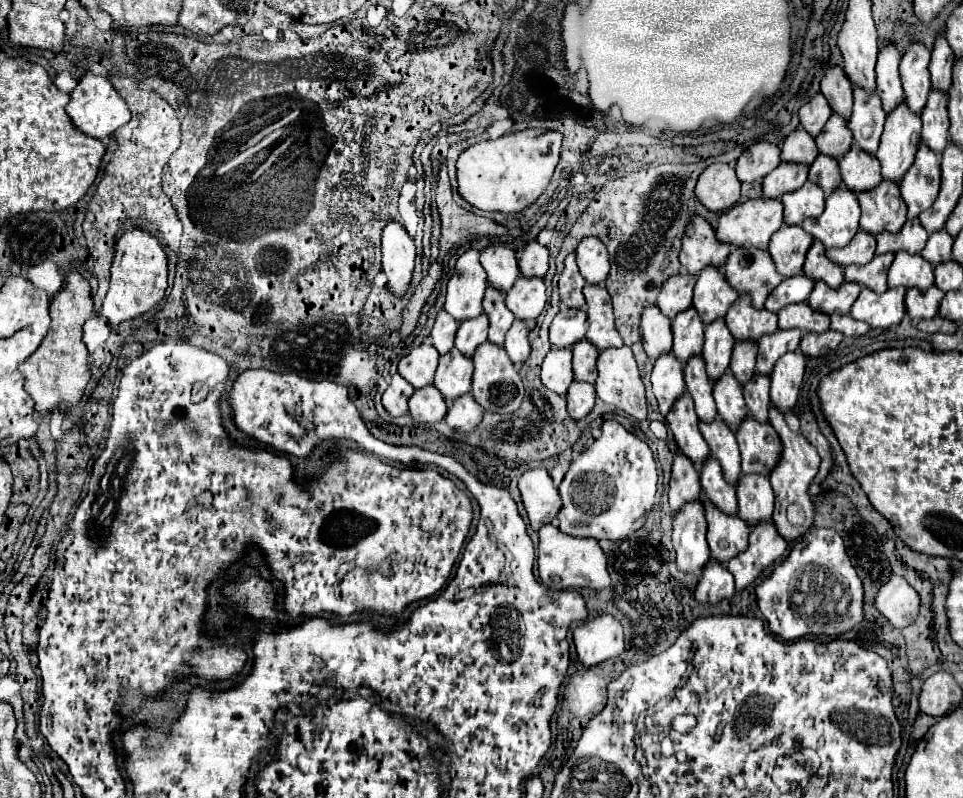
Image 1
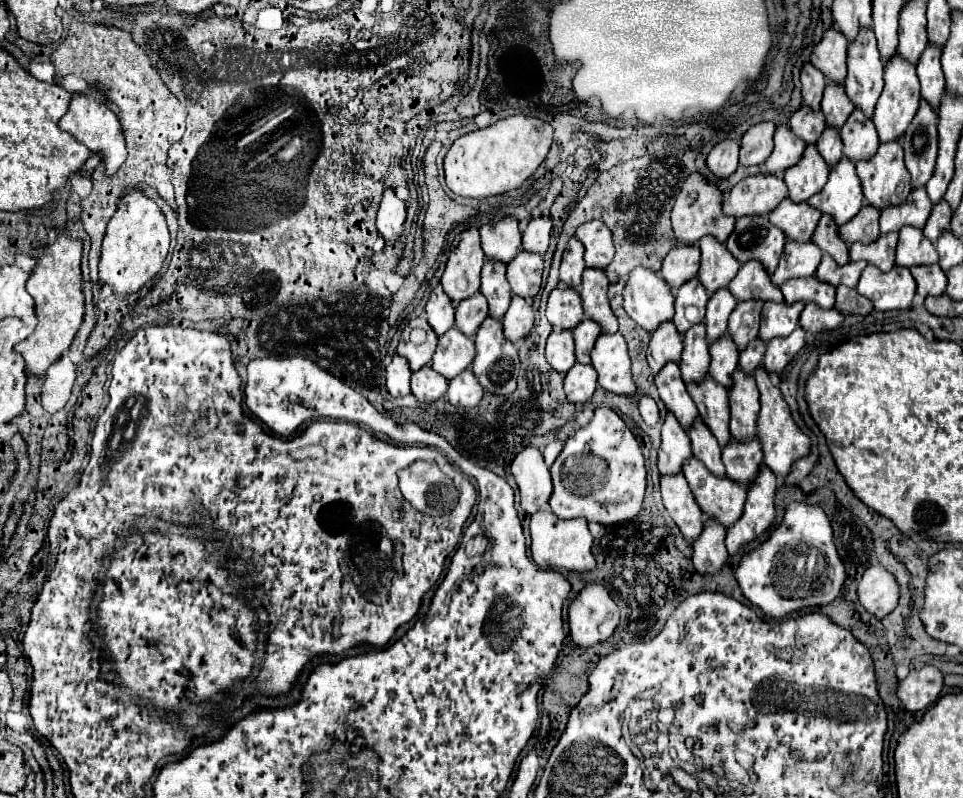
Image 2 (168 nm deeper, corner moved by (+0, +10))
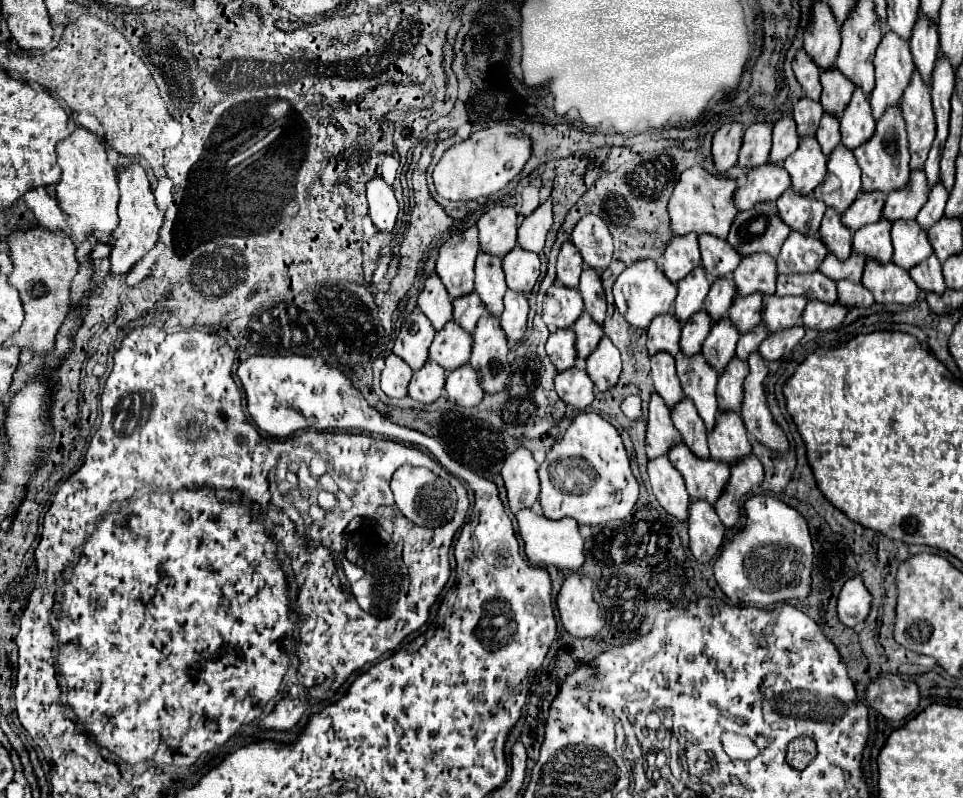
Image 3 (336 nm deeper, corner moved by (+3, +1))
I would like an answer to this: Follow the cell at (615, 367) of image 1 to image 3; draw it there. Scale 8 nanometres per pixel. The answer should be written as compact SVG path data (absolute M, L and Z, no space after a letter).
M602 337L596 351L586 359L586 371L598 391L608 391L618 383L622 371L620 351L608 337Z

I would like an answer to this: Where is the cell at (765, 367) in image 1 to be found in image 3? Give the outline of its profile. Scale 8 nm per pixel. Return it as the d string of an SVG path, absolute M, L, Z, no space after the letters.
M770 295L764 301L766 305L762 311L762 323L770 333L798 325L800 315L808 303L806 297L776 297L776 295Z

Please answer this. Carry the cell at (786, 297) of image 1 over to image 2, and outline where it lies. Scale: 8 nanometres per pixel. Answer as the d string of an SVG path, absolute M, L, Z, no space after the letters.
M787 242L781 260L771 276L773 284L781 286L785 280L795 276L813 276L821 262L821 256L823 256L821 248L817 248L813 242L805 242L805 244Z

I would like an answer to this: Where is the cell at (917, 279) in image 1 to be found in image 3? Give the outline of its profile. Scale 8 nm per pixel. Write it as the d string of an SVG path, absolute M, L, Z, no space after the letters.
M894 221L892 223L892 261L910 271L914 265L926 261L932 255L930 243L926 241L926 231L916 221Z

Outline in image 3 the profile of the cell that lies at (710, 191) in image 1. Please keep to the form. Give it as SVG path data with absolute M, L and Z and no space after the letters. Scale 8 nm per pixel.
M740 123L722 125L712 139L712 161L718 173L726 173L738 161L744 127Z

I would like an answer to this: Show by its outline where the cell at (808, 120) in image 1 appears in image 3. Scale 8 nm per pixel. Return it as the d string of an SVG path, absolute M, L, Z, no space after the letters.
M800 51L796 55L796 61L792 63L792 69L794 69L794 75L796 75L798 83L802 85L804 97L808 97L812 101L818 101L820 93L822 93L820 69L810 61L810 57L804 51Z

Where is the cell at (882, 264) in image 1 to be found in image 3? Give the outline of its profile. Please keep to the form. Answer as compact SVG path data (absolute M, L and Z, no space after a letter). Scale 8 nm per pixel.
M878 221L878 225L866 225L866 229L858 229L854 233L852 253L874 259L882 265L892 261L892 241L890 241L890 223Z

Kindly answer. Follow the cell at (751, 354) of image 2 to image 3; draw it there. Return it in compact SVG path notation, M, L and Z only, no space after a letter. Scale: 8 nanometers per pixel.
M758 325L758 329L754 329L754 333L746 333L746 337L740 337L738 347L736 347L736 357L746 361L754 351L758 351L760 343L766 339L766 329L762 329L762 325Z

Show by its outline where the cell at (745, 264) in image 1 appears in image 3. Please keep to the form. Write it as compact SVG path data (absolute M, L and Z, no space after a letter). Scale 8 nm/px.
M756 205L754 209L736 215L726 241L742 257L768 253L776 259L788 235L790 229L780 221L776 205Z

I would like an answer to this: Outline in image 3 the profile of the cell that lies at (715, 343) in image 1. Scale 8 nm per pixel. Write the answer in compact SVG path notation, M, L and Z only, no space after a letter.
M714 281L706 297L704 311L710 315L712 323L718 323L730 311L732 301L734 301L734 285L730 285L730 281Z

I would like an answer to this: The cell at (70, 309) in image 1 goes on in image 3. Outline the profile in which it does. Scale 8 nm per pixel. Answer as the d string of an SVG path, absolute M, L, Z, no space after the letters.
M36 227L30 231L16 231L8 237L10 257L14 263L14 271L8 281L20 291L20 299L24 305L24 323L20 331L8 341L18 349L30 349L36 355L46 355L54 351L56 335L62 323L70 313L70 285L74 273L78 273L76 261L76 245L64 233L52 233L44 227Z

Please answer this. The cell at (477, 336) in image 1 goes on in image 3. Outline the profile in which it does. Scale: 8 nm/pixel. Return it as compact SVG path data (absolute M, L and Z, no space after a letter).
M476 291L466 297L458 297L458 301L454 301L454 321L470 335L474 333L482 313L484 313L484 305Z

